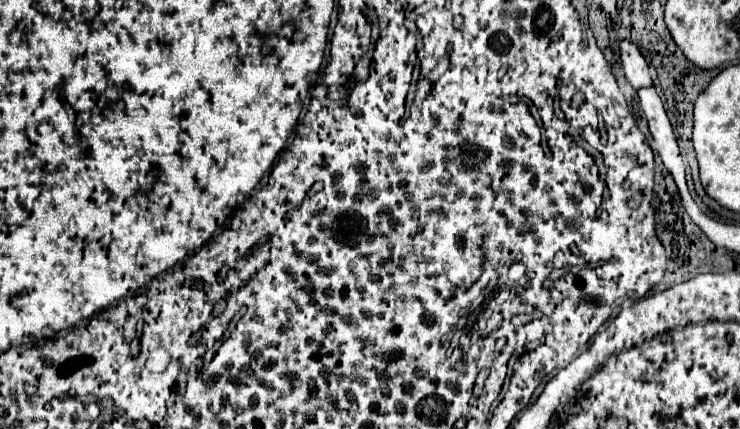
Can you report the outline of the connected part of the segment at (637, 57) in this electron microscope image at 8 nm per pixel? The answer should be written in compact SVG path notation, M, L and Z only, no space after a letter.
M624 40L620 44L620 60L622 60L622 66L624 66L626 78L628 78L628 82L632 84L634 90L652 88L652 78L650 78L650 72L648 72L648 64L646 64L644 56L640 54L640 50L634 42Z

